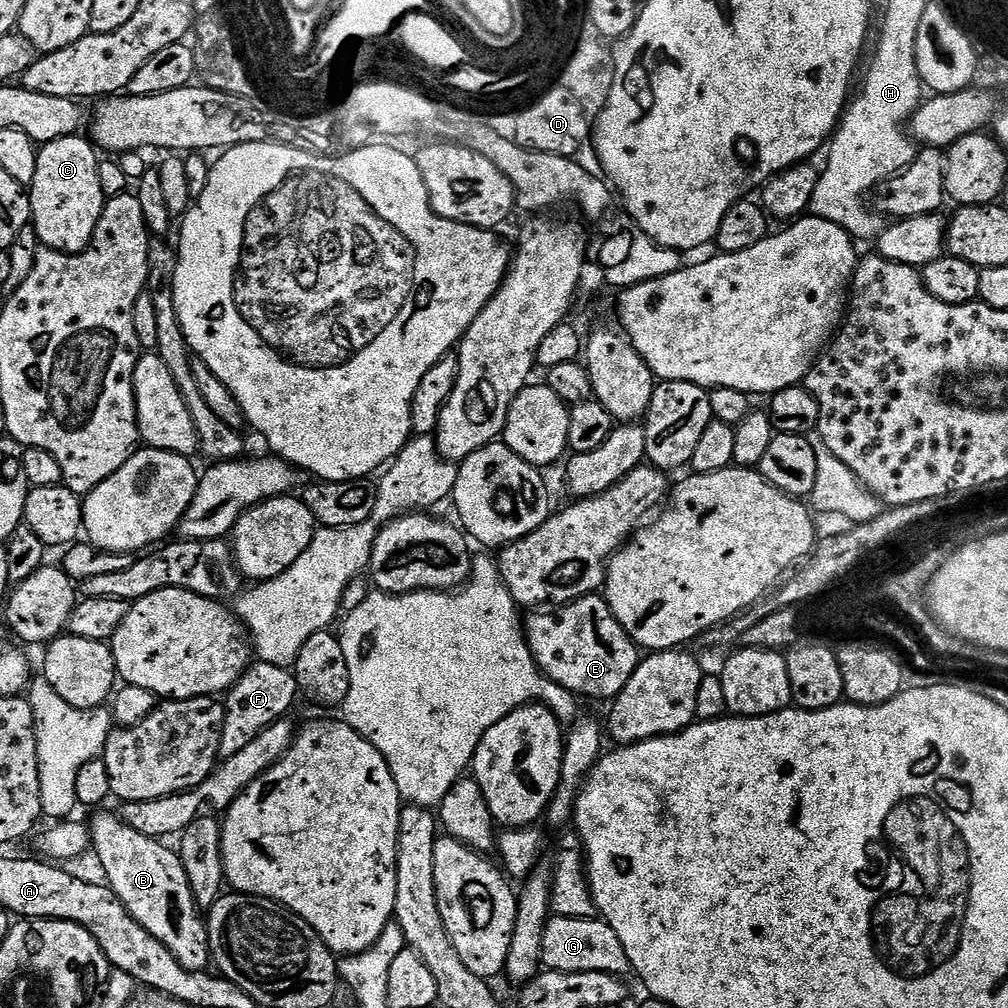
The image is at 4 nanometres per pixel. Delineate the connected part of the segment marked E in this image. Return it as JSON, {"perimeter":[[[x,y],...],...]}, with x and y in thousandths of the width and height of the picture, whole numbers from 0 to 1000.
{"perimeter":[[[598,590],[579,591],[576,595],[553,602],[551,605],[532,605],[519,616],[520,629],[524,633],[524,644],[540,670],[552,679],[565,685],[572,692],[588,690],[591,694],[606,696],[617,688],[617,685],[636,657],[636,644],[621,629],[619,620],[609,613]]]}

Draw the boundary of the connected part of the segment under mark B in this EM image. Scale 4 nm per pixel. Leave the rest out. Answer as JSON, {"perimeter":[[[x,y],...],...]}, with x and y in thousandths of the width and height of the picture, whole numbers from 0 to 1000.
{"perimeter":[[[103,804],[96,805],[96,810],[89,813],[90,844],[95,845],[96,851],[100,853],[99,861],[103,864],[102,872],[107,880],[115,892],[121,895],[121,899],[125,899],[133,915],[137,915],[137,919],[153,927],[153,931],[157,931],[157,935],[161,935],[161,938],[165,938],[165,942],[169,942],[169,946],[173,946],[173,950],[177,950],[181,958],[185,958],[189,964],[203,963],[210,951],[210,943],[206,938],[204,909],[194,897],[188,873],[179,854],[178,844],[174,840],[166,841],[166,836],[149,831],[145,827],[137,827],[137,823],[124,817],[116,807],[114,810],[111,806],[101,805]]]}

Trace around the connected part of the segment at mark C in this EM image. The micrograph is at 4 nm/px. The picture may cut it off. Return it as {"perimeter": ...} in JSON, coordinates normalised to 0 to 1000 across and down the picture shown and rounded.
{"perimeter":[[[82,134],[63,135],[43,144],[38,150],[38,169],[34,169],[34,181],[30,184],[32,200],[31,223],[36,227],[36,235],[41,243],[53,246],[55,250],[81,250],[91,238],[93,228],[97,224],[97,216],[101,212],[105,195],[101,188],[101,181],[97,181],[97,169],[100,156],[90,138]]]}

